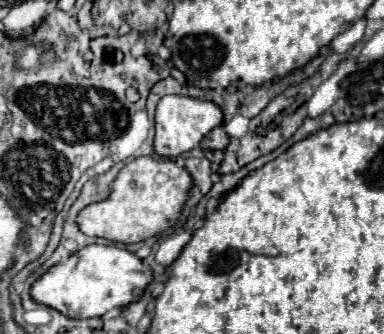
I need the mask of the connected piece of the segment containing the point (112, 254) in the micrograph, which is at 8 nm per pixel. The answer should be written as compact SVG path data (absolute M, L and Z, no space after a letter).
M90 244L40 276L40 280L32 286L32 298L68 318L96 318L104 316L112 308L122 308L140 300L152 280L154 276L150 266L134 252L122 250L114 244Z

